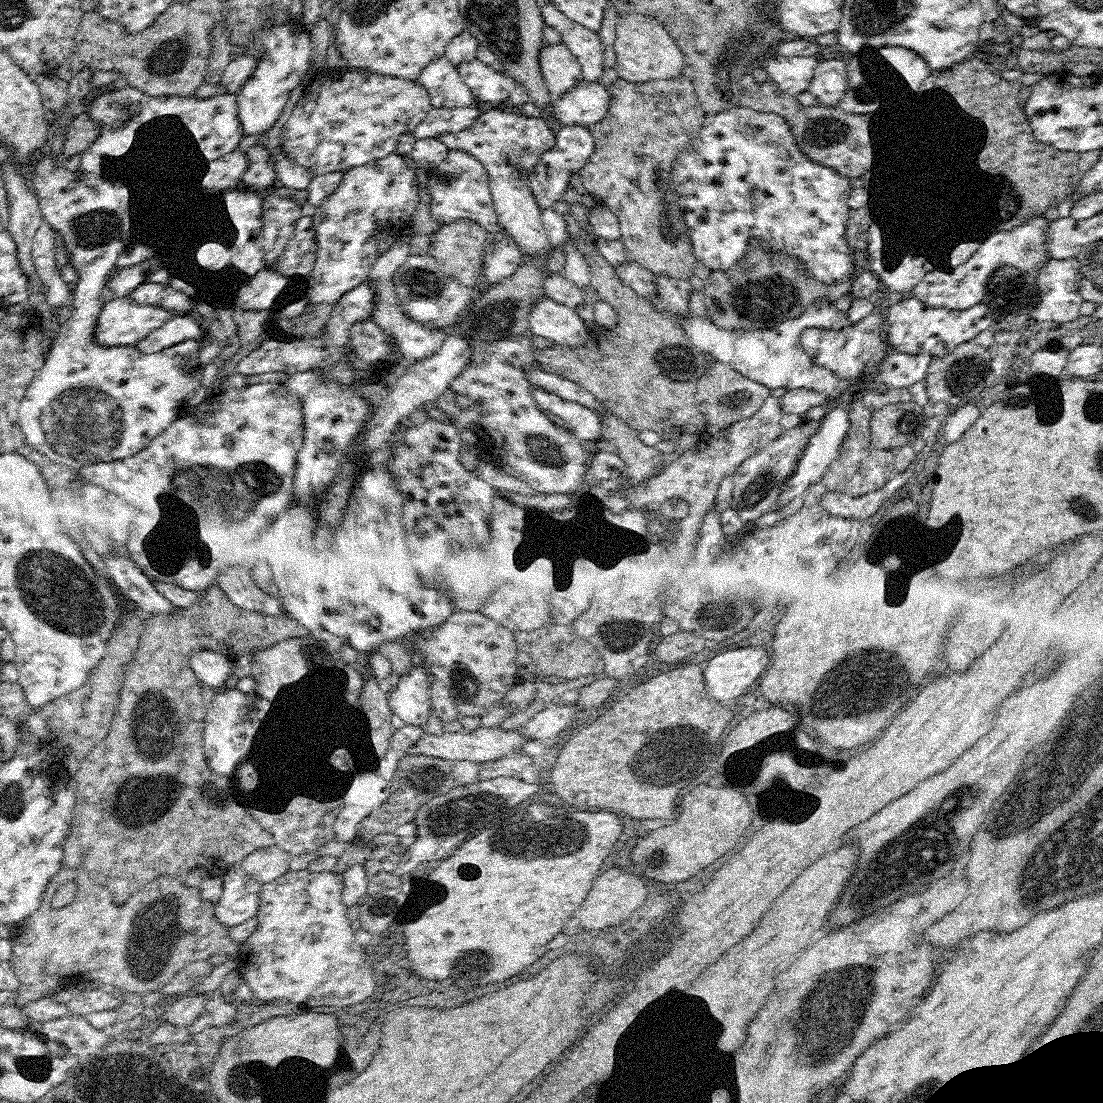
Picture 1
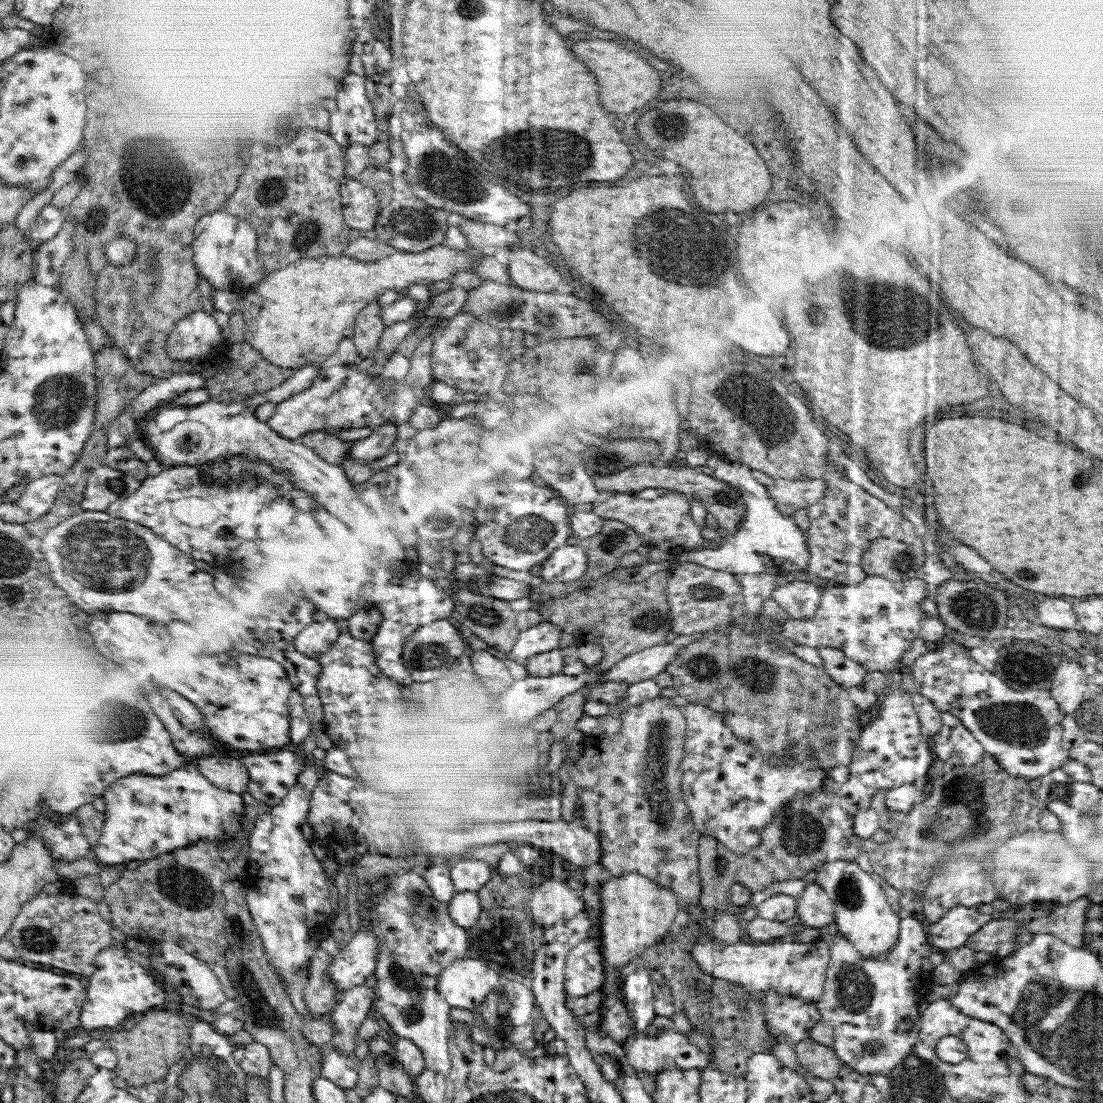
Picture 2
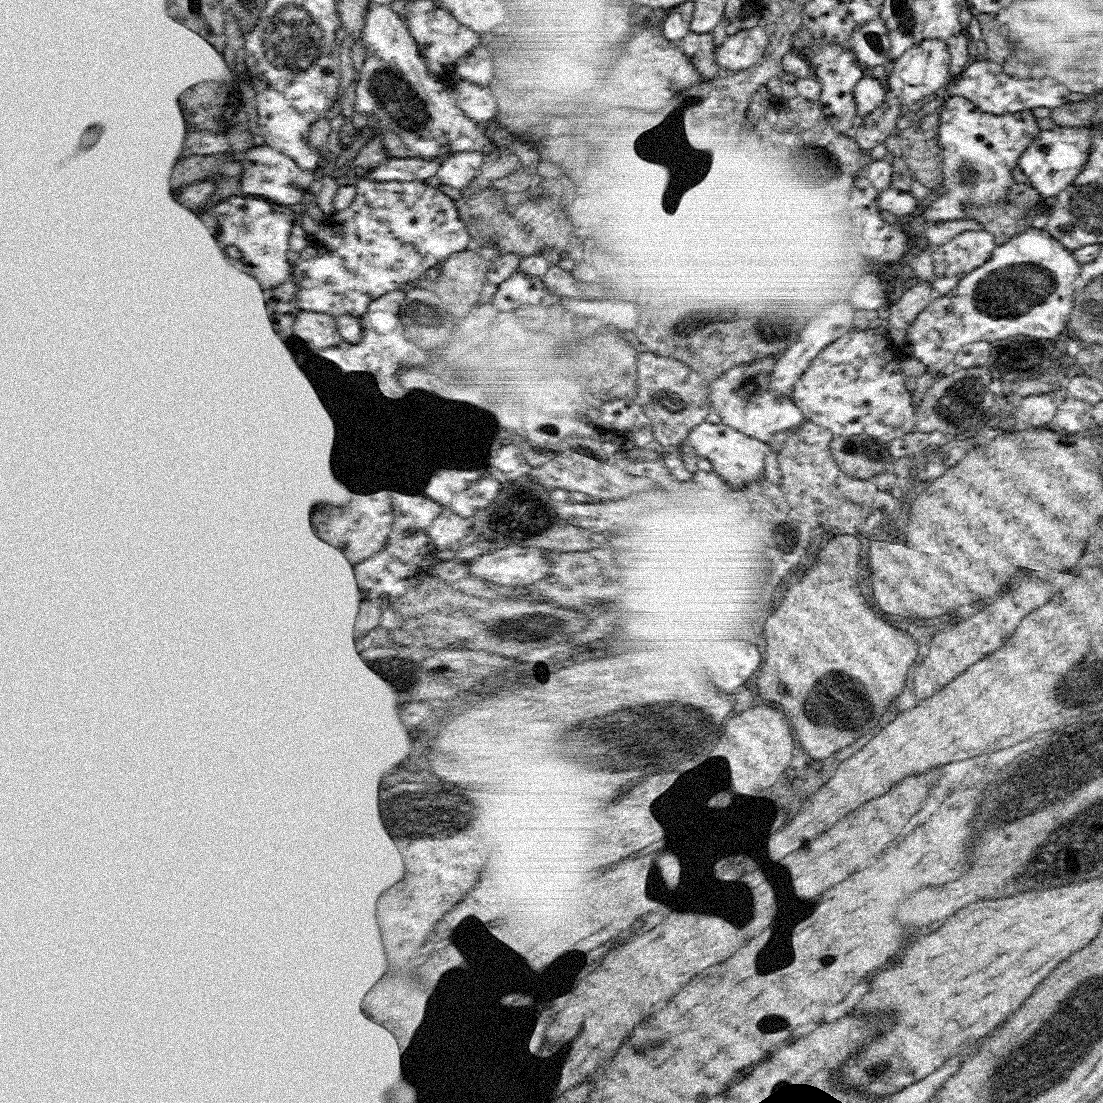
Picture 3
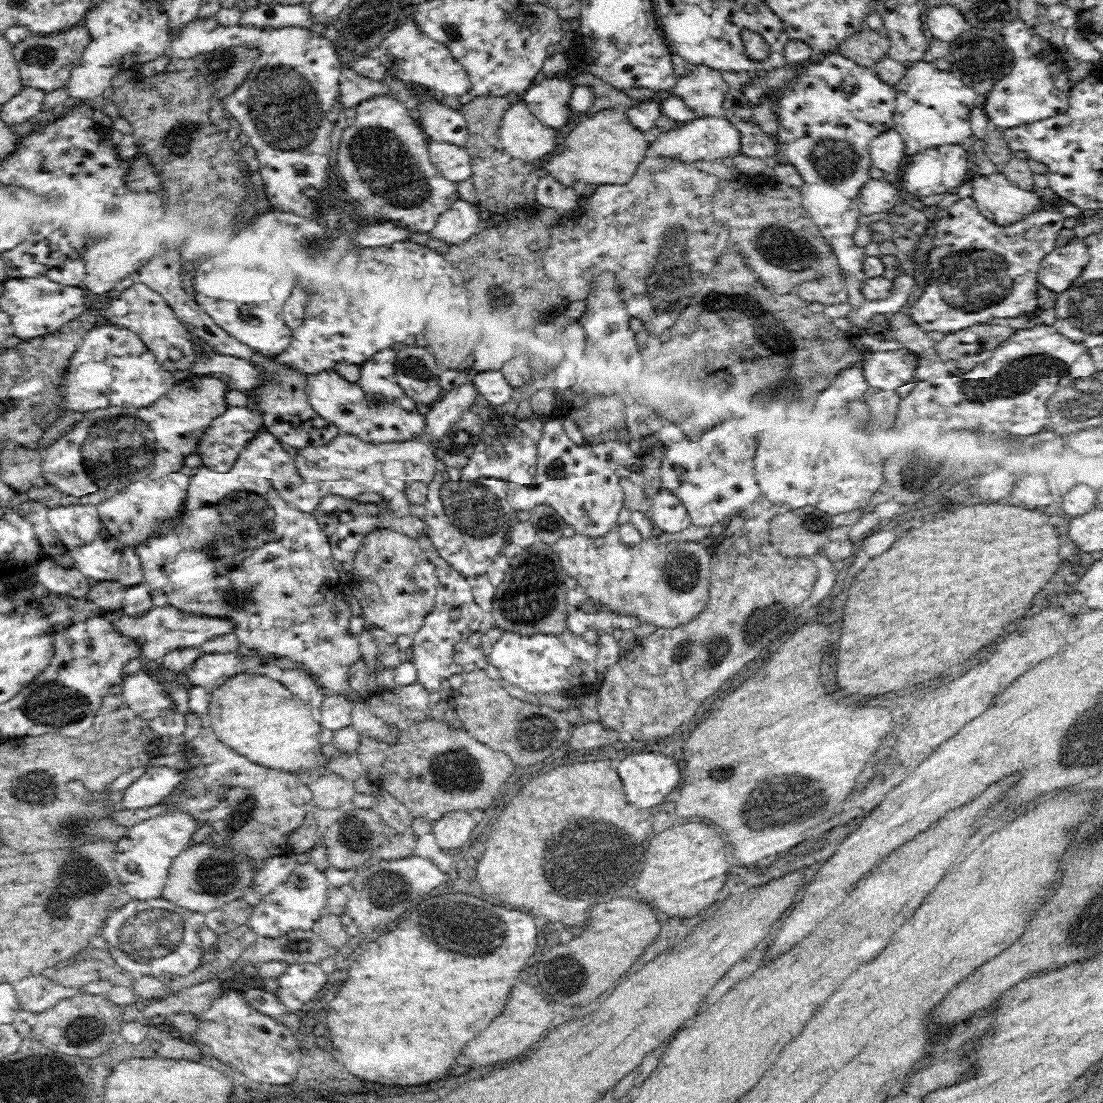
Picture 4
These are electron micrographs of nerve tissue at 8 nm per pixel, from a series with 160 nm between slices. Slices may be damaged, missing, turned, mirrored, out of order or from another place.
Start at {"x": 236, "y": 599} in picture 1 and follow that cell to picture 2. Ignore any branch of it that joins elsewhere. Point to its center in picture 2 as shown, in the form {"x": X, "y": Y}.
{"x": 298, "y": 382}

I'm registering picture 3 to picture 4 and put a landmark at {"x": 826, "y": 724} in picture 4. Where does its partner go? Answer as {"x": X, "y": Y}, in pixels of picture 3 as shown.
{"x": 863, "y": 635}

